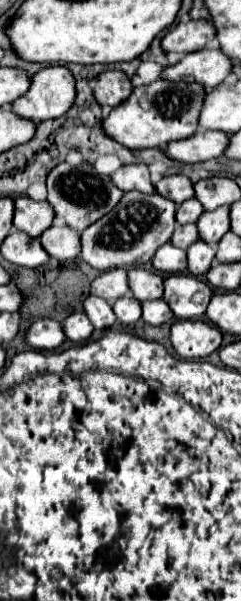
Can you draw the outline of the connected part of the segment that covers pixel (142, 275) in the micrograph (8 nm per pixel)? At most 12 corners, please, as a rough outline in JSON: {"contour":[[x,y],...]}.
{"contour":[[128,270],[130,290],[140,302],[162,298],[164,276]]}

